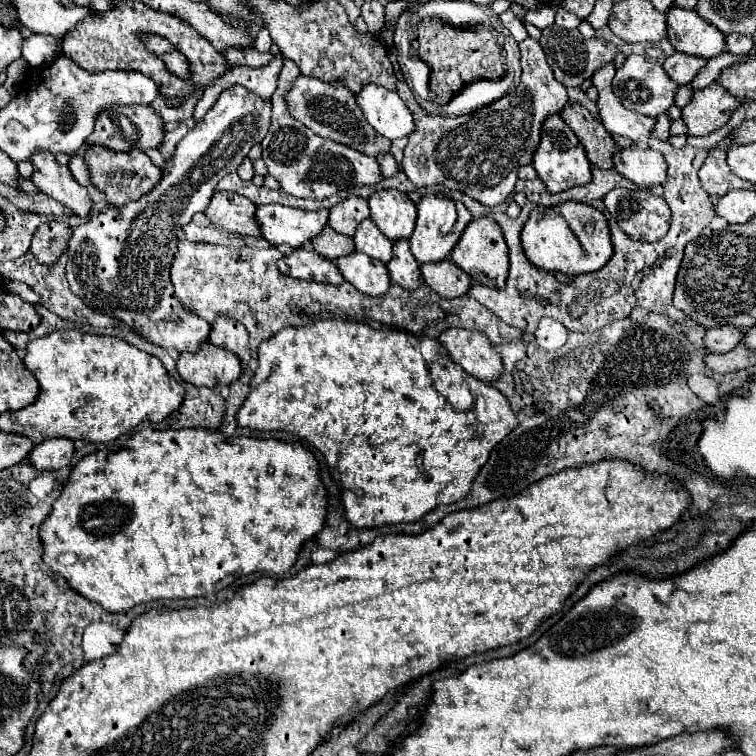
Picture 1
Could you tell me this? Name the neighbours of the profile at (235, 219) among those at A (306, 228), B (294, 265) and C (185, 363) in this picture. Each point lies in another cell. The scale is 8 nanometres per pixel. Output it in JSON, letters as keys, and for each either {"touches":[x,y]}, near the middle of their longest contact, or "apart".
{"A":{"touches":[257,223]},"B":"apart","C":"apart"}

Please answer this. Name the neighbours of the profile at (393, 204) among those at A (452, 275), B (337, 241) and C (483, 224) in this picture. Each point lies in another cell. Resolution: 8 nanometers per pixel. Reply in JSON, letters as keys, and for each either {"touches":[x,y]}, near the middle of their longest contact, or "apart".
{"A":"apart","B":"apart","C":"apart"}

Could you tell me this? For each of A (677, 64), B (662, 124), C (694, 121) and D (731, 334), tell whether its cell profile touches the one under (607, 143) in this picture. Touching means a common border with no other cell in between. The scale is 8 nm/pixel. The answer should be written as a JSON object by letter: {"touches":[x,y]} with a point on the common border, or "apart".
{"A":"apart","B":"apart","C":"apart","D":"apart"}

